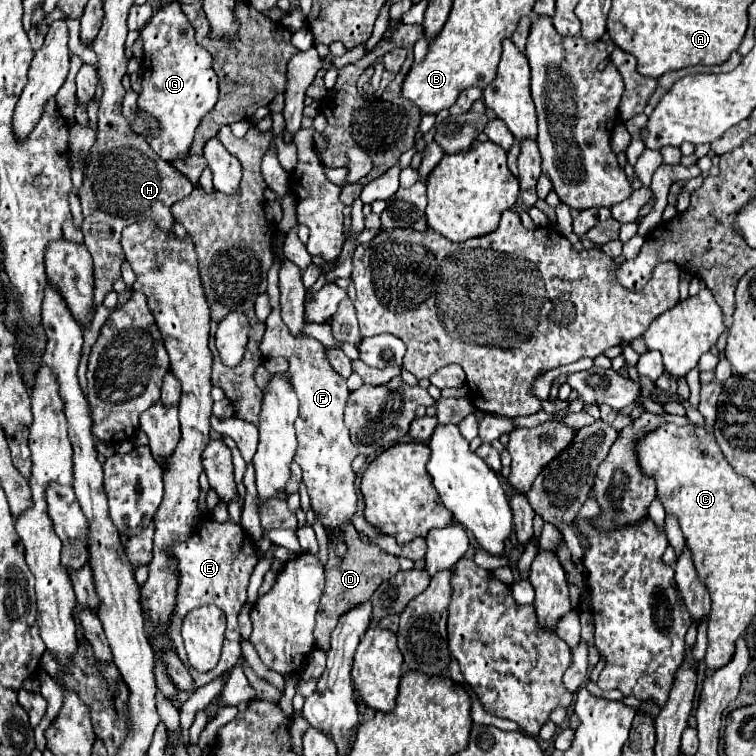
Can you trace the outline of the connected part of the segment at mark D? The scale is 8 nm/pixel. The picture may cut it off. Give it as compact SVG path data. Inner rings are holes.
M346 523L342 525L342 539L348 547L348 553L344 555L344 559L338 559L336 549L332 539L328 537L328 561L326 561L326 587L320 599L320 609L316 615L316 627L314 627L314 645L320 647L322 651L330 649L330 633L334 631L338 619L348 613L350 609L366 603L370 599L370 595L378 589L380 583L388 581L390 577L394 577L400 571L398 565L398 557L382 551L376 545L368 545L364 541L358 539L356 529Z

